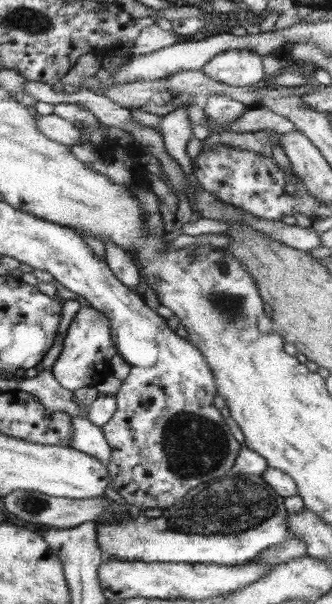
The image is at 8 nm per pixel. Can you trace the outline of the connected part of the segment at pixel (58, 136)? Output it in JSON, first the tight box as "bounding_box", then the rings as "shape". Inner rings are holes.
{"bounding_box":[35,114,82,147],"shape":[[[56,114],[43,115],[35,119],[35,127],[48,139],[55,143],[72,147],[82,145],[80,138],[80,127],[72,124],[66,119],[57,117]]]}

